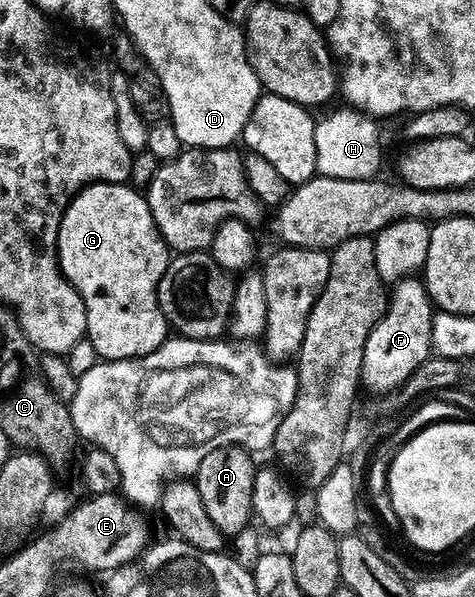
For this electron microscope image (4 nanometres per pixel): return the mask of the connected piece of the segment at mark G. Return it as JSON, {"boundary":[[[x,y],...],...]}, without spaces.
{"boundary":[[[92,182],[68,204],[59,229],[59,267],[85,304],[85,336],[100,359],[112,362],[143,358],[167,341],[169,327],[159,307],[157,292],[168,261],[168,244],[159,234],[146,197],[136,187],[121,182]]]}

